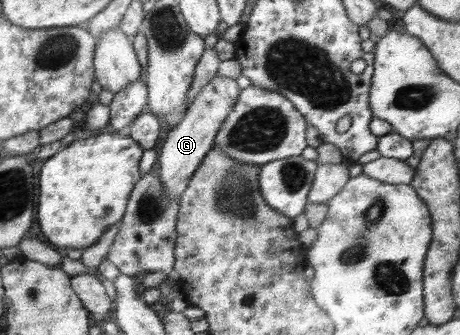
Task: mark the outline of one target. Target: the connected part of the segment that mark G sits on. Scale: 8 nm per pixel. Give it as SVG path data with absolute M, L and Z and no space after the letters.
M214 75L187 108L184 118L167 133L166 141L160 148L160 156L156 162L160 169L162 185L168 191L170 199L180 198L186 190L192 175L206 158L208 150L212 148L220 125L232 112L238 93L240 88L236 79Z

